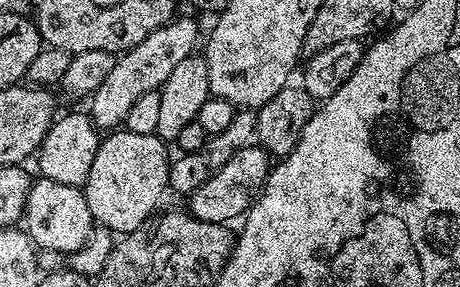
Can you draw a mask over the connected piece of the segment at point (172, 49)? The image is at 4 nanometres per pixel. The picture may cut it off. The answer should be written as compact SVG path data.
M177 16L163 28L151 32L151 36L143 40L143 44L135 44L135 48L125 51L117 58L115 68L111 68L107 80L103 80L103 84L99 84L99 88L91 96L87 113L93 123L105 132L120 127L127 112L131 112L131 107L135 105L135 100L139 100L143 92L160 90L175 66L193 56L198 46L196 20Z

